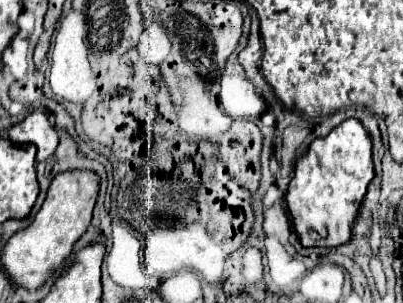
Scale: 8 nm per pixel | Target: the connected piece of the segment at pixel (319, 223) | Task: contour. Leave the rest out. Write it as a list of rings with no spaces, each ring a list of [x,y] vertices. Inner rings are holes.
[[[345,120],[325,138],[315,138],[307,154],[297,162],[295,176],[285,196],[289,214],[293,218],[293,228],[301,244],[305,248],[337,248],[347,244],[353,236],[353,224],[373,176],[375,172],[371,158],[371,136],[359,120]],[[313,232],[319,234],[317,242],[311,236]]]

